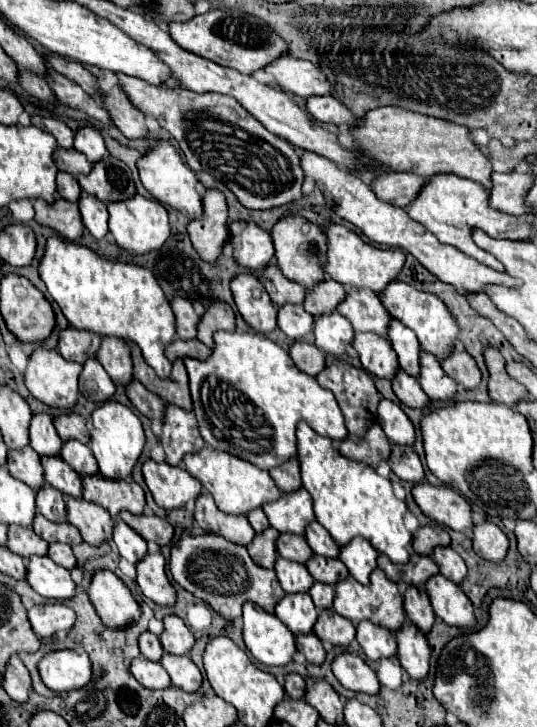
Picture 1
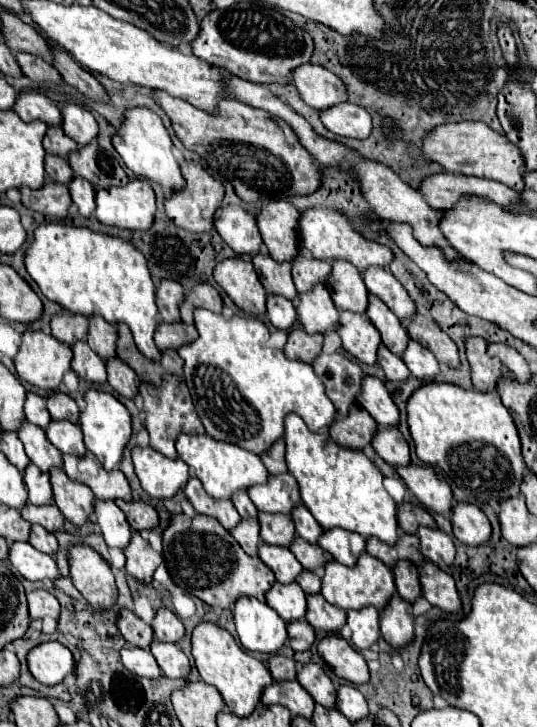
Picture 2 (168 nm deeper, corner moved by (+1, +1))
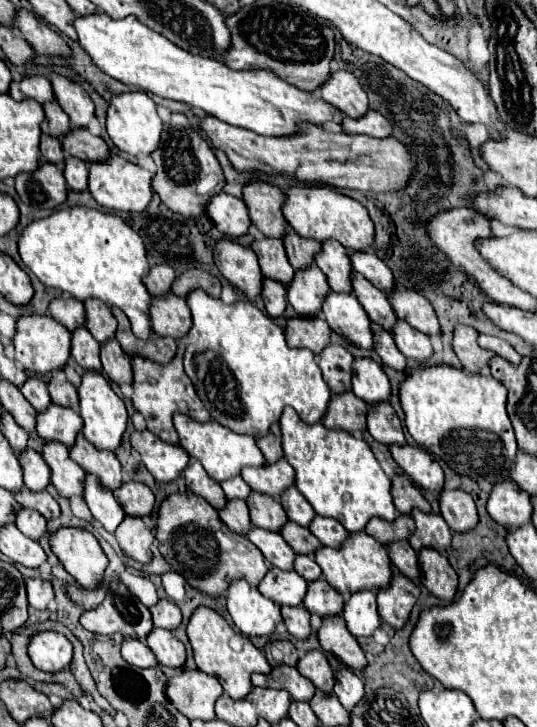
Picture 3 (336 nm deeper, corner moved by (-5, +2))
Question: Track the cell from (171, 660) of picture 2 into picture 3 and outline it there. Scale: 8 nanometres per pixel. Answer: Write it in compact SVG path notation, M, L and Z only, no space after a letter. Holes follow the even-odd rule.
M153 628L147 634L147 646L163 666L181 668L185 664L185 646L175 638L171 630Z

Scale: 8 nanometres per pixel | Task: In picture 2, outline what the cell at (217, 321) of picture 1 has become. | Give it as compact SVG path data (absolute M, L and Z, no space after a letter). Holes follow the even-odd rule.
M201 285L201 289L193 289L193 293L189 293L185 297L185 301L181 303L181 319L187 325L193 325L193 313L195 309L209 309L217 315L221 315L223 309L223 299L217 293L215 287L211 285Z

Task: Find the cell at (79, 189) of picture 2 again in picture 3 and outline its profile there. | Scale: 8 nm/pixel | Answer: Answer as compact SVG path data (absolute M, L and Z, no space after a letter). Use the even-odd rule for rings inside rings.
M67 156L65 158L63 174L65 174L67 186L71 190L77 190L77 192L87 190L87 172L89 172L87 170L87 162L83 162L83 160L75 158L75 156Z

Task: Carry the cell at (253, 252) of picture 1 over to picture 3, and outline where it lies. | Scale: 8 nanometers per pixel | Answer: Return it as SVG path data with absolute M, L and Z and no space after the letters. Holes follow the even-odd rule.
M219 192L213 196L205 208L207 216L219 228L219 232L227 236L243 236L251 224L247 206L241 198L235 198L227 192Z

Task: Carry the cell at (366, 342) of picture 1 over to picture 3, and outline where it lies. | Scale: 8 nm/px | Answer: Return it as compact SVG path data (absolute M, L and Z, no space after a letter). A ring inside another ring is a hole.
M329 292L323 300L323 316L333 332L347 338L351 344L357 344L361 348L373 346L371 336L371 320L367 312L363 312L363 306L353 294L339 294Z

